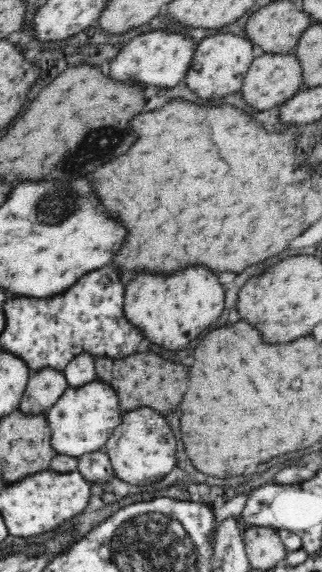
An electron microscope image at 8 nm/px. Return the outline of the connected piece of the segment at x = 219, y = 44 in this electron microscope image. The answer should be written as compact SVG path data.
M218 32L206 36L200 40L195 50L190 69L183 81L202 99L226 97L226 95L241 91L246 72L250 69L250 64L258 53L250 39L230 32Z

